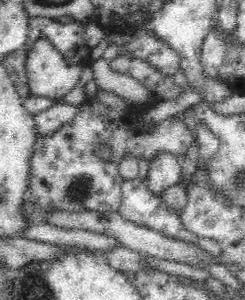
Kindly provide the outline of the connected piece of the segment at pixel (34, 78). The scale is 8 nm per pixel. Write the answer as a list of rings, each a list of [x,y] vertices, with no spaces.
[[[46,37],[33,43],[25,67],[30,93],[55,101],[79,83],[83,68],[67,61]]]

